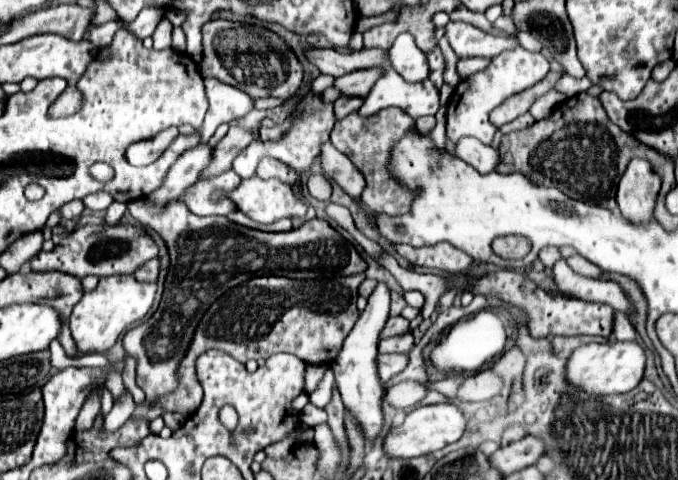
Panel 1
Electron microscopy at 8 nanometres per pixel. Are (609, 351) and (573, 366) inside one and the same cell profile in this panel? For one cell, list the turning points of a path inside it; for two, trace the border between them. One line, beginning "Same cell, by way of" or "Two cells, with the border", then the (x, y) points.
Same cell, by way of (595, 364)

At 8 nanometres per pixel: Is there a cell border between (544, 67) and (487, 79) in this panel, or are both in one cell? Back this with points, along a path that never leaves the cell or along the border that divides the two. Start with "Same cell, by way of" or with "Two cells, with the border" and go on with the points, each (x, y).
Same cell, by way of (487, 86)

